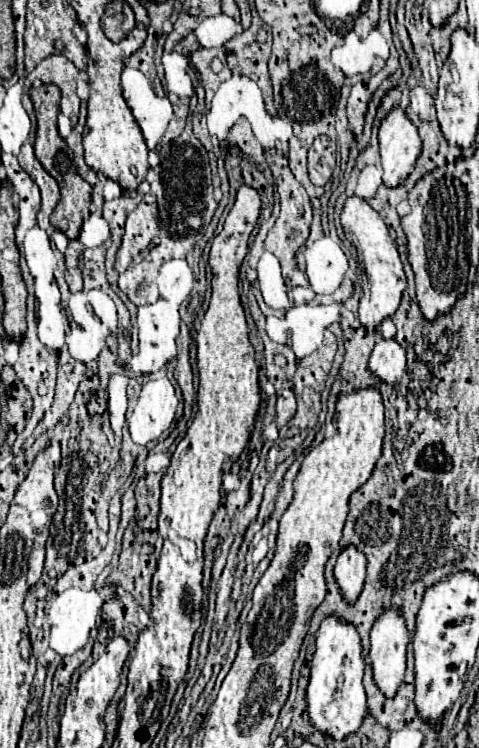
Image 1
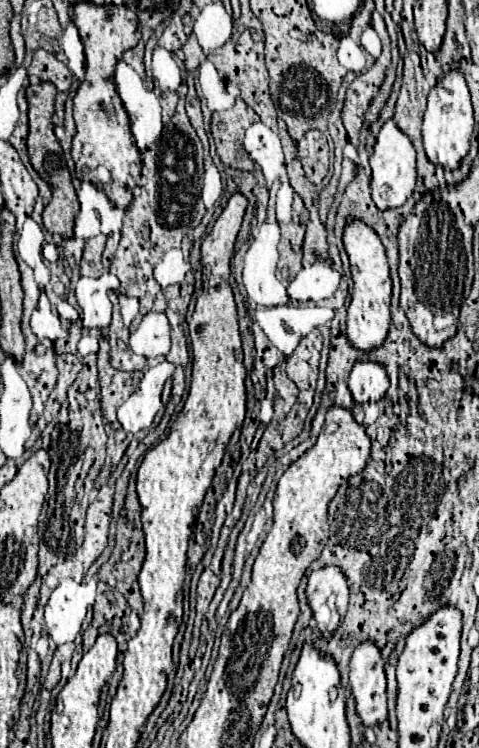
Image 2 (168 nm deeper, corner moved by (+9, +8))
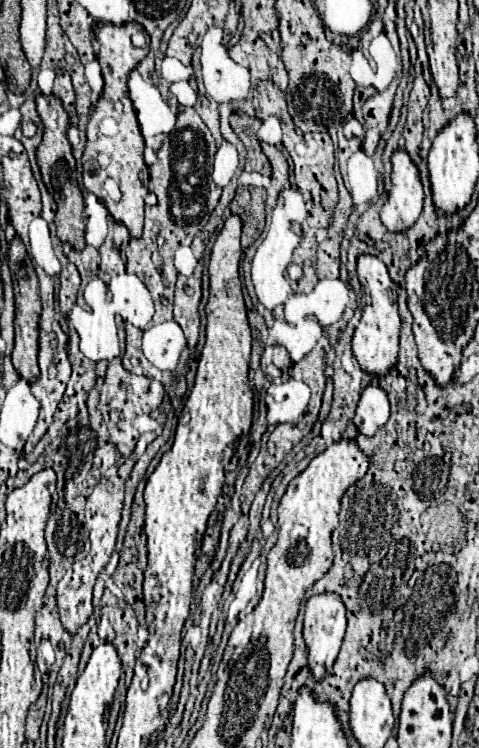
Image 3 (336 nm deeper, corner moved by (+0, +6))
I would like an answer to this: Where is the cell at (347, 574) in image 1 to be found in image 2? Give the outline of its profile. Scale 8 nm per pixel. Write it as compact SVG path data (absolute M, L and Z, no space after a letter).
M326 566L308 578L306 584L306 598L312 608L312 618L316 622L316 630L324 634L328 630L332 610L328 606L328 600L334 598L334 608L338 612L338 618L342 622L348 606L348 584L340 568L336 566Z

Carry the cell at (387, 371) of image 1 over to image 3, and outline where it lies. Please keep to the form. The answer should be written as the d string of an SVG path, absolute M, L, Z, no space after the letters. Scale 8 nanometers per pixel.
M369 384L361 392L361 400L357 404L355 426L361 434L373 436L389 418L389 398L387 392L379 384Z

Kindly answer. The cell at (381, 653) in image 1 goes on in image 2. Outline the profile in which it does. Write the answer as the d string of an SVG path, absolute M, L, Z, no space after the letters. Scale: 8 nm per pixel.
M366 640L360 644L350 660L350 692L356 702L356 712L366 728L374 728L388 718L386 710L386 674L384 674L384 658L374 642Z

